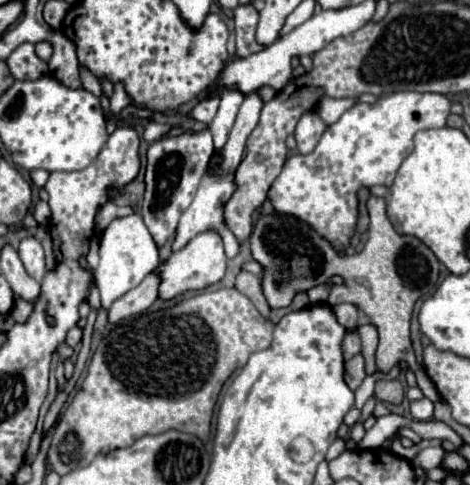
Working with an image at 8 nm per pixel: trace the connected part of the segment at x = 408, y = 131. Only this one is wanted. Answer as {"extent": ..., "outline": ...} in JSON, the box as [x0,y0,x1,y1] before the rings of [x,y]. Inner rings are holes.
{"extent":[269,91,449,251],"outline":[[[401,91],[381,97],[377,103],[357,103],[349,111],[341,115],[341,119],[327,127],[319,145],[307,155],[293,155],[285,161],[283,171],[273,181],[269,189],[269,201],[277,213],[289,213],[301,221],[305,221],[311,229],[317,229],[325,241],[333,245],[333,249],[343,251],[349,247],[351,237],[355,235],[355,225],[359,219],[359,199],[357,193],[361,187],[373,185],[393,185],[393,177],[401,161],[413,151],[413,137],[421,129],[445,127],[449,117],[449,99],[441,93],[415,93],[415,91]]]}

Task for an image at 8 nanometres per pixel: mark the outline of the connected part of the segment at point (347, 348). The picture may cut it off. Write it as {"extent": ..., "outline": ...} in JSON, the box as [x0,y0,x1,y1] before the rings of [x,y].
{"extent":[343,331,361,361],"outline":[[[349,331],[345,334],[345,339],[343,340],[343,354],[344,359],[348,361],[355,355],[361,352],[361,340],[356,331]]]}

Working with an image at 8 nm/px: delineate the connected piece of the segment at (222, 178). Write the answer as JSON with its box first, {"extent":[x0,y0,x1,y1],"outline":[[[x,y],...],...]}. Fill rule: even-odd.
{"extent":[171,155,239,259],"outline":[[[217,155],[211,159],[211,171],[207,171],[207,173],[203,175],[201,185],[199,185],[199,191],[197,191],[193,203],[189,205],[187,211],[181,213],[179,227],[177,227],[177,235],[175,235],[175,241],[173,241],[173,245],[171,245],[171,251],[183,249],[197,233],[203,233],[205,229],[221,229],[221,239],[223,239],[227,257],[233,259],[233,257],[239,255],[239,243],[237,243],[235,235],[233,235],[233,233],[225,227],[225,223],[223,223],[223,205],[229,201],[229,197],[231,197],[233,191],[235,191],[233,175],[219,175],[217,169],[215,169],[215,163],[219,163],[219,157],[217,157]]]}

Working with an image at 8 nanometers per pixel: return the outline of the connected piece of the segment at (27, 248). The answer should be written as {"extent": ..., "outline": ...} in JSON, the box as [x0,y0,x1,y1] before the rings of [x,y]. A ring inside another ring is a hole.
{"extent":[19,237,45,281],"outline":[[[27,237],[27,239],[21,241],[19,257],[21,257],[27,273],[33,279],[43,281],[43,277],[45,277],[45,253],[43,253],[41,243],[35,237]]]}

